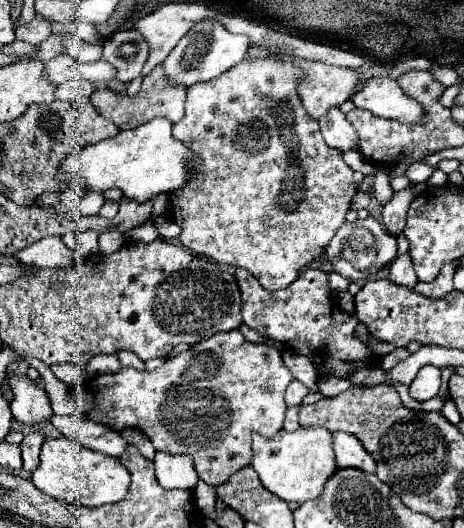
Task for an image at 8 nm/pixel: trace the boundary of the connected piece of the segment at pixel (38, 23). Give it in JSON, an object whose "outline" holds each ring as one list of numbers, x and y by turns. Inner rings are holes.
{"outline":[[34,16,30,22,20,24,20,40,22,40,22,42,40,44,40,42,44,42,50,34,52,34,50,22,44,20,44,18,40,18,40,16]]}

